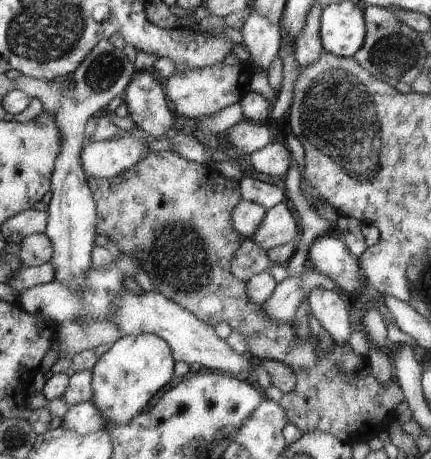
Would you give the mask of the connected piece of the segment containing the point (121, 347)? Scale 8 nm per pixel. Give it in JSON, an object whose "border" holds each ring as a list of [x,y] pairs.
{"border":[[[126,335],[116,340],[91,370],[93,393],[90,401],[103,415],[104,429],[111,432],[115,427],[130,425],[133,419],[146,411],[154,394],[174,378],[172,368],[174,355],[170,352],[170,344],[159,335]]]}

